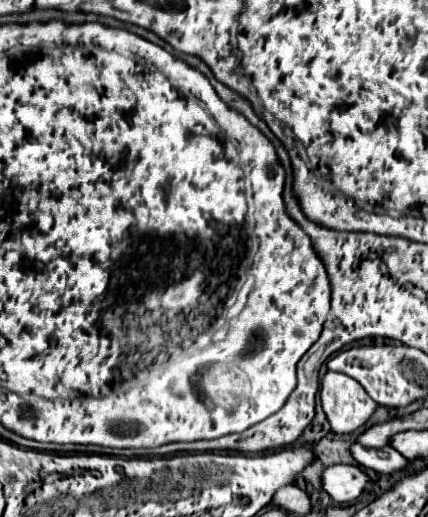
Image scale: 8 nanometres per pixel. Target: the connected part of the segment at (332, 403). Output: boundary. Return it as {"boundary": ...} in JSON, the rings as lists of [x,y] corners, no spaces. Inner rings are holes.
{"boundary":[[[335,371],[323,375],[319,395],[333,431],[357,431],[377,409],[377,403],[355,379]]]}

